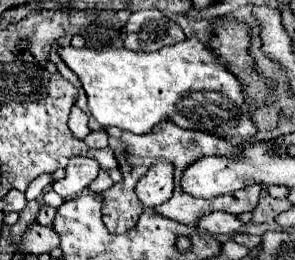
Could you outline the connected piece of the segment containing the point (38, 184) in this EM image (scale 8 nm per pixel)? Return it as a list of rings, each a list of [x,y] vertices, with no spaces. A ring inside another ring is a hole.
[[[43,174],[31,182],[25,192],[27,200],[34,200],[43,191],[46,185],[52,181],[52,174]]]

